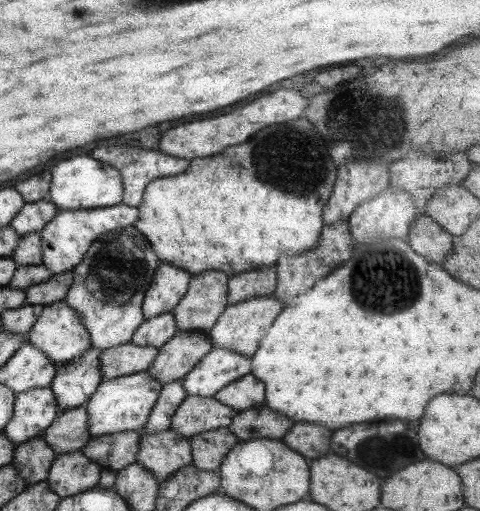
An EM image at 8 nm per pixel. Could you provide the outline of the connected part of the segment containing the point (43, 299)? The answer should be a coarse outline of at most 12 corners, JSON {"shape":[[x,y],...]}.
{"shape":[[72,271],[51,275],[25,290],[25,304],[64,299]]}

